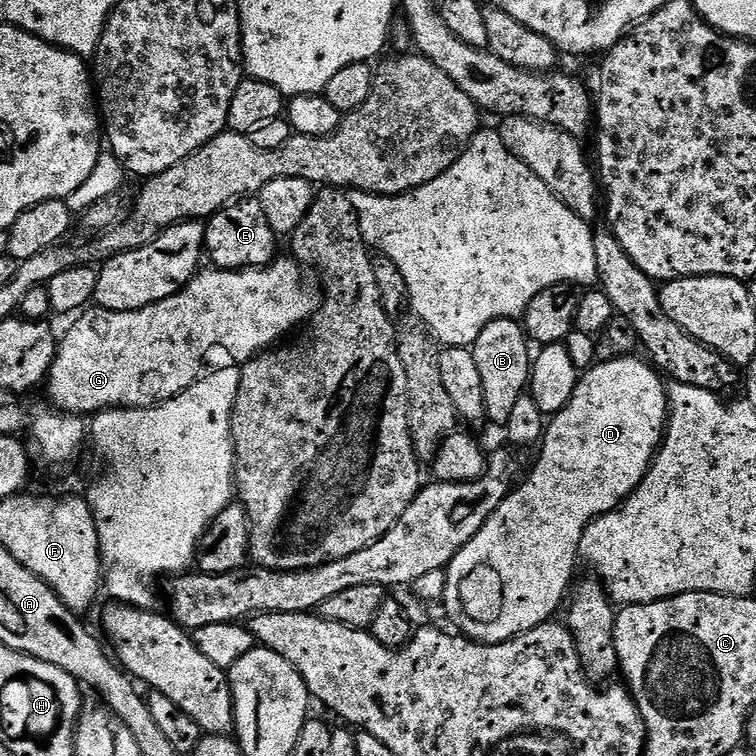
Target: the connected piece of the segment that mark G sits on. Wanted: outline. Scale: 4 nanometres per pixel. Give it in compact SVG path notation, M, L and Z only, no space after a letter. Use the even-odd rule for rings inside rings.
M277 258L268 265L267 268L241 268L237 271L223 270L201 270L187 286L178 294L174 294L165 300L154 300L145 303L143 306L136 306L133 312L115 312L112 306L92 306L87 310L81 311L79 315L71 321L72 325L68 328L68 333L63 333L56 349L56 357L52 363L52 369L48 371L46 377L46 389L52 395L52 400L57 409L61 412L70 412L73 414L95 414L106 412L109 408L154 408L172 400L178 394L182 394L190 386L194 386L200 380L203 380L209 372L217 368L227 368L233 364L243 366L248 361L254 359L260 352L266 352L277 342L283 341L287 332L292 332L296 327L307 325L319 308L322 299L321 293L304 277L305 269L301 267L295 259Z

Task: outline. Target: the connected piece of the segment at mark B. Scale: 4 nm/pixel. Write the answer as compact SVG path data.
M519 319L495 320L490 322L478 334L472 345L474 362L478 362L478 371L482 377L482 390L486 394L486 414L491 423L507 425L510 413L518 403L518 398L526 394L532 377L533 353L528 353L530 341Z

